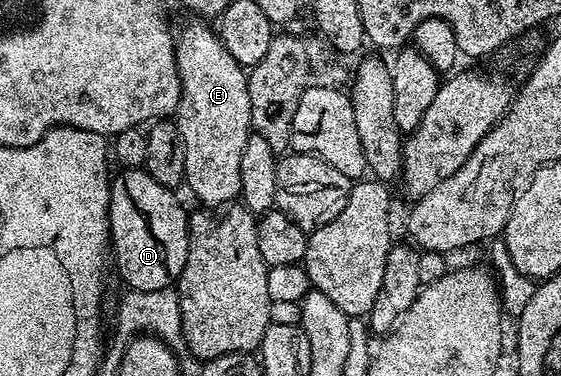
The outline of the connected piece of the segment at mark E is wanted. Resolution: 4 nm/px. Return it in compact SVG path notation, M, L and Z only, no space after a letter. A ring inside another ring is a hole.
M191 21L183 28L178 28L177 38L175 41L175 64L179 70L179 80L181 81L182 97L179 99L179 107L173 116L175 128L181 133L181 141L185 149L185 173L183 178L186 186L191 186L191 191L203 203L223 203L222 205L231 205L239 199L239 190L241 189L241 153L245 150L245 141L253 134L251 129L251 110L249 109L249 85L247 84L248 72L233 57L229 57L229 49L219 40L218 34L206 27L206 22Z

